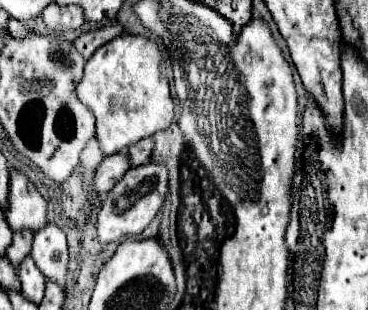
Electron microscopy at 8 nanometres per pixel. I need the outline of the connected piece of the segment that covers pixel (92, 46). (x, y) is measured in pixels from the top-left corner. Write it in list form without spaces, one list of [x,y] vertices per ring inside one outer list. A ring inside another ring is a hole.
[[[113,23],[113,25],[105,25],[101,29],[95,29],[95,31],[87,31],[87,33],[81,33],[81,37],[77,37],[73,41],[73,45],[77,47],[77,51],[89,59],[101,45],[105,45],[107,41],[115,39],[117,35],[121,35],[125,29],[119,25],[119,23]]]

